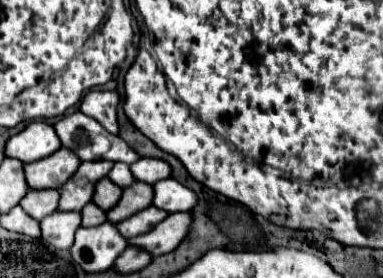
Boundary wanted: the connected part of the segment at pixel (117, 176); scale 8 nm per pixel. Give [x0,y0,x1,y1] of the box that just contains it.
[107,163,135,189]

